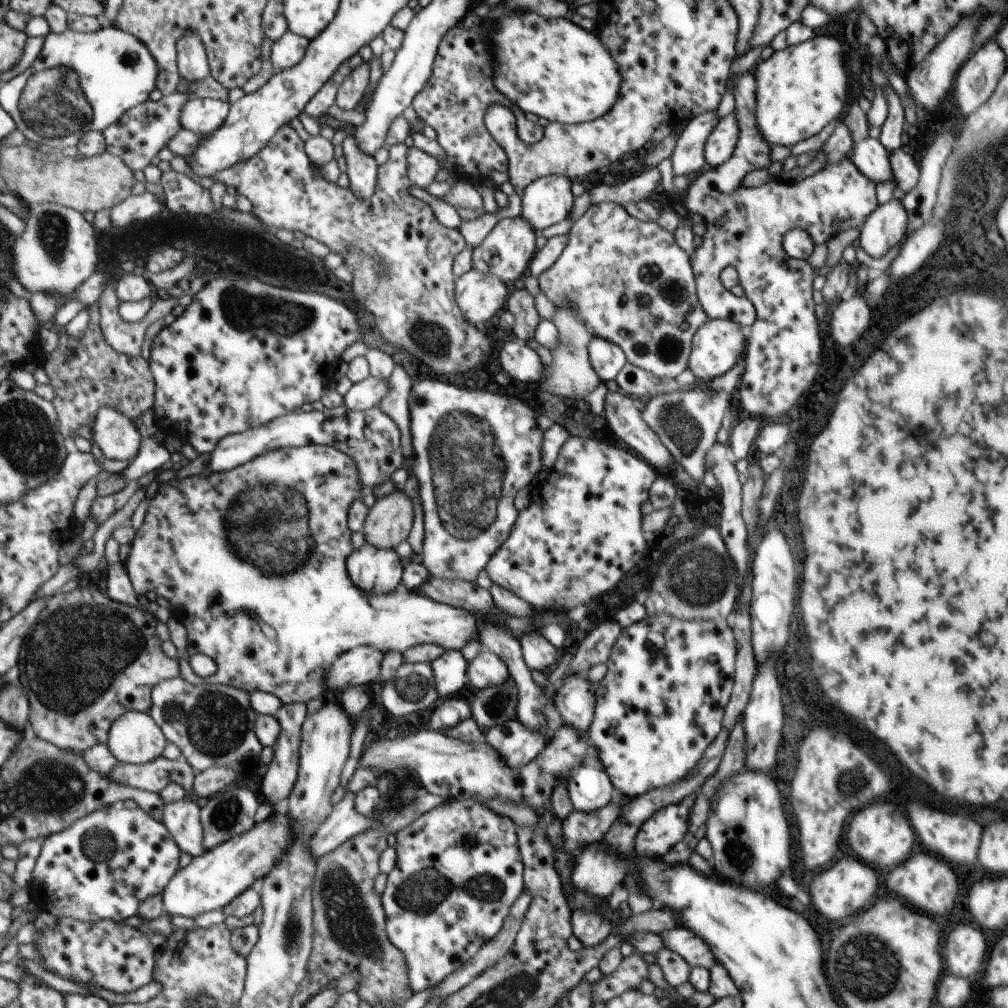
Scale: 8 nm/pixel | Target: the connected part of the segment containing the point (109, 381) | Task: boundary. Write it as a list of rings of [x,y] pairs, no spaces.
[[[95,302],[91,307],[91,323],[86,336],[82,340],[74,340],[66,328],[62,329],[60,348],[51,355],[43,355],[42,363],[47,373],[50,375],[51,384],[56,391],[54,403],[59,412],[61,429],[67,437],[75,438],[78,430],[84,425],[90,425],[92,416],[98,416],[102,407],[116,407],[123,413],[126,413],[134,420],[140,418],[144,412],[154,410],[157,395],[157,380],[153,371],[151,361],[146,360],[144,356],[128,356],[118,352],[108,341],[104,334],[102,326],[101,302]]]

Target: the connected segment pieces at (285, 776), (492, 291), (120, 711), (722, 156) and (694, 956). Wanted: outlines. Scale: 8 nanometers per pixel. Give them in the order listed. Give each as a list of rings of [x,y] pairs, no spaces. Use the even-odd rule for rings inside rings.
[[[290,703],[284,705],[277,714],[278,720],[282,723],[283,731],[279,736],[278,744],[274,747],[275,758],[269,765],[269,770],[262,780],[262,794],[266,796],[266,801],[278,806],[280,802],[286,802],[292,796],[296,788],[301,767],[301,746],[303,743],[303,728],[308,715],[308,704]]]
[[[474,268],[456,279],[455,292],[467,321],[481,329],[508,298],[508,288],[500,277]]]
[[[83,585],[80,588],[72,591],[71,593],[56,594],[47,600],[48,606],[42,612],[41,618],[36,624],[36,628],[32,632],[30,639],[27,641],[26,646],[22,649],[20,657],[19,668],[21,671],[21,684],[25,688],[34,714],[31,717],[31,729],[34,730],[40,738],[55,743],[60,748],[73,750],[78,753],[85,753],[90,751],[91,748],[99,744],[108,745],[111,737],[111,730],[115,722],[126,713],[132,711],[142,711],[151,713],[155,706],[153,700],[153,692],[163,680],[173,679],[183,676],[183,666],[181,660],[177,657],[171,658],[164,652],[162,648],[162,638],[159,633],[160,620],[154,615],[153,612],[147,609],[141,609],[132,605],[127,605],[117,600],[114,600],[109,594],[102,594],[99,589],[94,586]]]
[[[734,112],[718,121],[703,150],[707,167],[717,167],[731,158],[738,146],[740,132],[740,120]]]
[[[676,927],[660,934],[665,948],[677,952],[691,967],[704,967],[710,970],[717,962],[708,943],[693,930]]]

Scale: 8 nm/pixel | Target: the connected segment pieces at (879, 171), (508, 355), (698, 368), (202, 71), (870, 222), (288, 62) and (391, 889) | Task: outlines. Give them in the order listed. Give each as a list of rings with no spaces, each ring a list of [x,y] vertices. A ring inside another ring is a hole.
[[[866,137],[858,144],[852,143],[852,148],[847,152],[851,162],[868,180],[876,184],[890,180],[895,182],[889,152],[878,139]]]
[[[525,342],[502,343],[497,361],[506,374],[524,384],[538,382],[545,367],[538,354],[528,348]]]
[[[712,319],[704,323],[694,336],[694,348],[689,357],[689,370],[693,372],[695,378],[704,381],[707,378],[716,378],[726,374],[742,356],[744,352],[744,342],[746,338],[742,336],[742,325],[730,319]]]
[[[194,29],[179,40],[179,67],[182,78],[189,83],[212,75],[208,49],[202,35]]]
[[[900,200],[879,204],[860,228],[861,247],[873,259],[882,258],[895,244],[904,240],[907,234],[908,217]]]
[[[288,31],[280,40],[277,40],[272,51],[277,72],[298,66],[307,55],[310,45],[309,38],[294,31]]]
[[[468,799],[446,801],[421,814],[420,818],[411,822],[407,827],[401,828],[395,835],[396,844],[394,847],[397,852],[397,863],[394,870],[387,874],[387,883],[383,894],[383,903],[387,915],[387,935],[396,945],[396,948],[404,952],[409,966],[409,985],[413,992],[418,992],[426,990],[426,988],[430,988],[430,986],[434,986],[439,982],[441,983],[449,974],[452,974],[467,960],[470,960],[485,942],[498,934],[505,918],[508,916],[510,907],[525,889],[525,878],[522,872],[522,870],[525,870],[525,866],[522,866],[522,862],[520,862],[519,837],[512,819],[509,816],[494,812],[481,801]]]

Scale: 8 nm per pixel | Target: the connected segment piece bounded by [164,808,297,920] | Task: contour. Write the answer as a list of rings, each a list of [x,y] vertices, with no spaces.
[[[278,808],[276,816],[256,824],[256,828],[251,828],[246,834],[208,850],[205,855],[195,858],[190,866],[178,871],[164,892],[167,912],[195,920],[206,911],[223,909],[252,888],[260,878],[264,880],[297,841],[297,828],[286,812]]]

